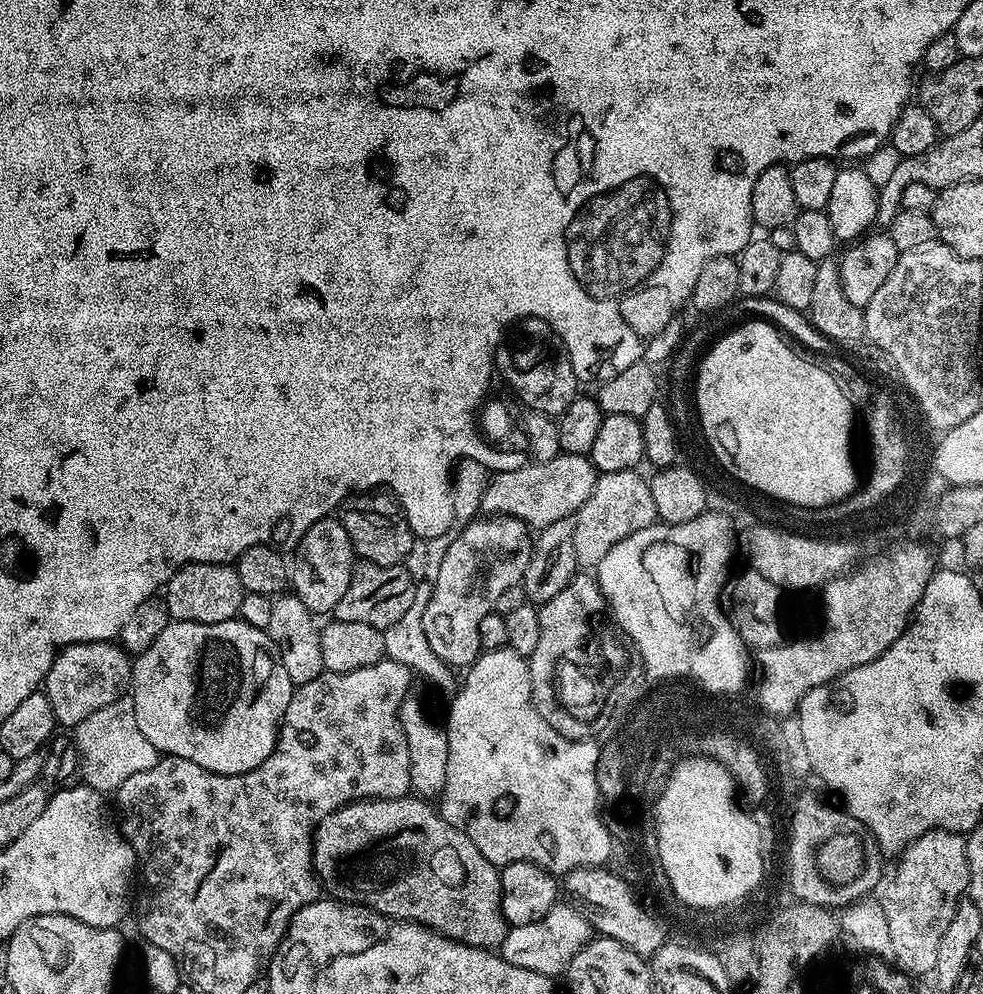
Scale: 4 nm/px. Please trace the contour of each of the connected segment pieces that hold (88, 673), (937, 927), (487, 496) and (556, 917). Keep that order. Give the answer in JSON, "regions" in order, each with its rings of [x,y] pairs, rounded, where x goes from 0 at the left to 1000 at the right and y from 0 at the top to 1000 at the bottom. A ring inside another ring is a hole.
{"regions":[[[[101,644],[86,648],[68,648],[58,655],[51,674],[45,680],[43,695],[55,714],[58,729],[76,733],[83,722],[92,722],[96,714],[112,710],[131,695],[135,665],[121,647]]],[[[951,833],[925,849],[913,865],[916,866],[911,869],[907,889],[900,888],[894,898],[893,916],[901,920],[905,962],[910,973],[933,984],[943,978],[944,981],[951,979],[958,940],[962,940],[962,932],[966,932],[970,924],[975,906],[984,898],[983,845],[976,837]]],[[[570,456],[558,465],[538,465],[527,473],[504,476],[495,484],[489,512],[496,517],[526,520],[548,533],[570,521],[583,520],[603,496],[607,478],[601,462],[594,458]]],[[[568,907],[557,916],[555,924],[535,932],[518,933],[512,948],[507,952],[507,958],[515,968],[531,972],[531,976],[543,976],[543,980],[566,984],[577,976],[584,960],[595,954],[603,942],[604,935],[593,916]]]]}

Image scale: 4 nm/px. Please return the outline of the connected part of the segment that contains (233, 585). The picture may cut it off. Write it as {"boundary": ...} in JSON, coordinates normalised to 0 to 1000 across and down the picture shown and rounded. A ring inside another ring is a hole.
{"boundary":[[[187,567],[178,572],[165,596],[175,624],[230,626],[243,621],[248,591],[236,567]]]}

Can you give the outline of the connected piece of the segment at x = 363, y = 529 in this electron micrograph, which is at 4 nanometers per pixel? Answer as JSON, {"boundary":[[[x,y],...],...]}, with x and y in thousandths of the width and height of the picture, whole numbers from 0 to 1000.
{"boundary":[[[359,497],[346,507],[344,522],[352,537],[356,537],[358,554],[367,564],[383,566],[389,570],[401,570],[412,566],[421,540],[407,508],[398,498]]]}

